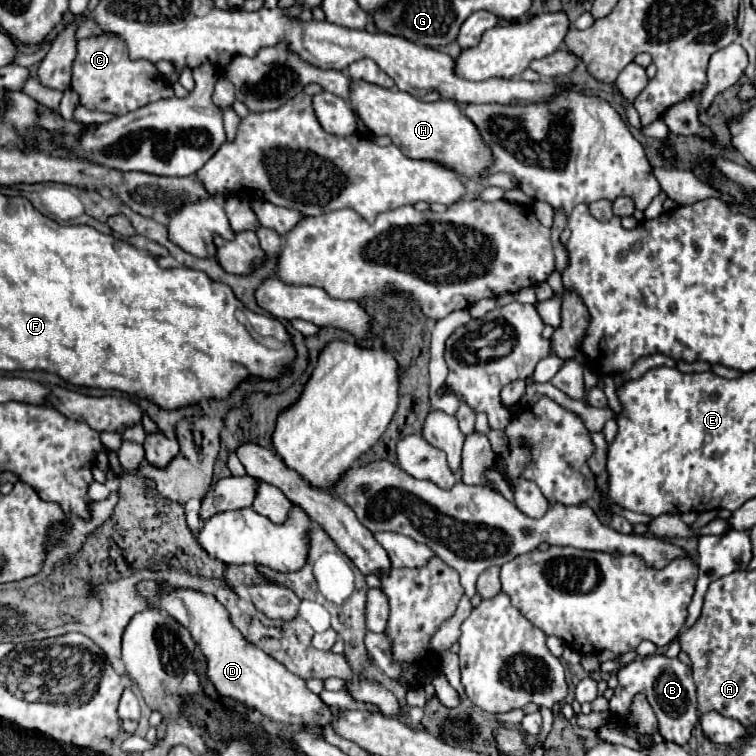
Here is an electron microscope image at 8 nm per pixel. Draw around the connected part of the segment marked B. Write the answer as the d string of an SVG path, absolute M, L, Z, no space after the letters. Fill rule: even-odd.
M653 654L645 658L635 658L631 664L627 664L625 668L617 672L617 678L619 678L619 686L615 688L615 696L609 700L611 712L617 718L625 720L627 712L631 710L633 692L643 692L659 720L659 726L657 726L659 734L667 742L675 742L679 746L683 746L689 740L691 728L695 728L695 724L699 722L697 690L695 690L689 666L685 666L679 658L667 658L663 654Z

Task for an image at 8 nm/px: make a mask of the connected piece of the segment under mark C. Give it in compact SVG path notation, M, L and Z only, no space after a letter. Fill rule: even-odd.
M91 36L77 42L77 58L73 62L71 88L79 94L81 104L87 110L99 110L121 116L155 100L173 98L173 88L159 82L165 80L161 78L157 66L149 60L129 60L127 48L123 46L123 42L119 42L119 38Z

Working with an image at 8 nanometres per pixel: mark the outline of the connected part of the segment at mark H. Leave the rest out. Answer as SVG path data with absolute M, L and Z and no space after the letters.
M355 80L351 82L349 104L373 134L389 136L409 158L431 158L469 178L483 174L487 162L491 162L491 154L487 154L487 146L483 146L483 140L479 138L479 130L475 130L475 124L463 116L451 100L423 102L397 88L389 90Z

